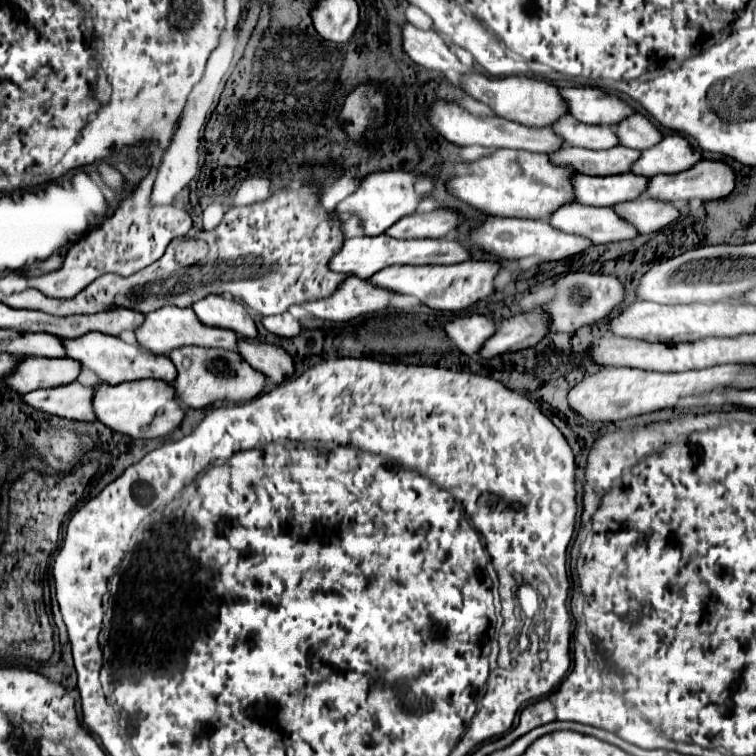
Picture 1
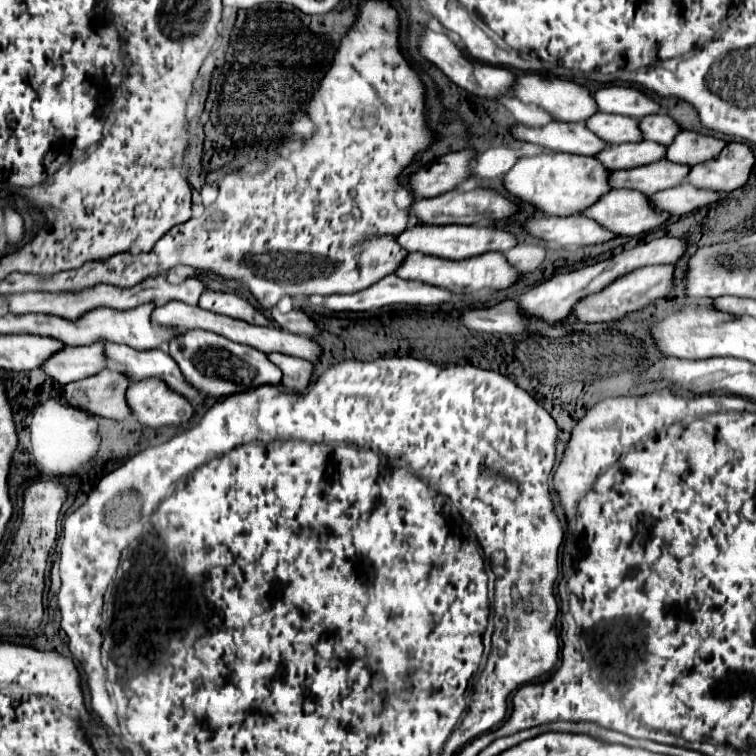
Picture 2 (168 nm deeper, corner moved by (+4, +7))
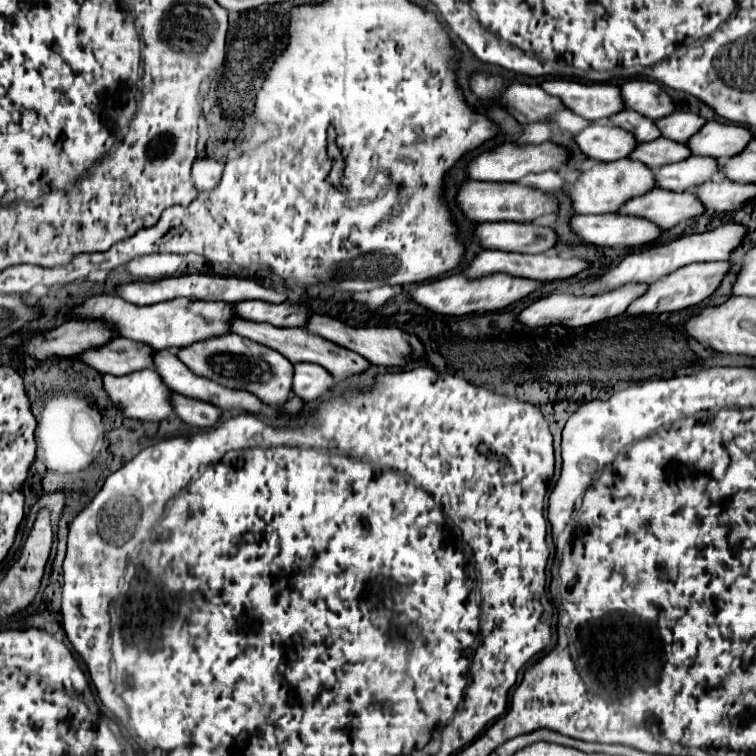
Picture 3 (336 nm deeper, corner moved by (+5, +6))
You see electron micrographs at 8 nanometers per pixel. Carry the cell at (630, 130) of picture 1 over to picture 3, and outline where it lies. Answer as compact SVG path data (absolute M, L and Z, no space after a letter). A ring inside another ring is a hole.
M676 111L670 113L668 117L662 117L656 121L656 127L660 129L662 137L672 139L676 143L686 143L706 121L694 113L684 113Z

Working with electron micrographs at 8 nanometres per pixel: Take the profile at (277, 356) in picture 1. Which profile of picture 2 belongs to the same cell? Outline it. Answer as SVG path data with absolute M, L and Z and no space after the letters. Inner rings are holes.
M279 352L269 354L269 360L283 370L283 388L293 390L293 392L303 392L311 384L311 374L315 368L311 362L285 356Z

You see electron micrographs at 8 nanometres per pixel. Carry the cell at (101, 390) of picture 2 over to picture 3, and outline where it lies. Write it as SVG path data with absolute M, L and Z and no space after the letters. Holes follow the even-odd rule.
M142 369L134 371L122 377L116 375L102 375L102 389L110 397L112 405L124 413L126 419L136 419L136 421L162 421L172 413L172 407L168 403L168 395L172 393L160 377L152 369Z

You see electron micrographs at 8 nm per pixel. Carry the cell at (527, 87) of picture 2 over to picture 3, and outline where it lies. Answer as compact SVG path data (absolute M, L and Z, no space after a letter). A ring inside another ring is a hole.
M548 79L542 83L542 89L558 97L566 109L592 123L608 119L624 109L620 87L616 85L584 85L566 79Z

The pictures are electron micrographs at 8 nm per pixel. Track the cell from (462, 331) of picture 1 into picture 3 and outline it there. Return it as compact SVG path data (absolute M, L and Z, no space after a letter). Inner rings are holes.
M624 285L620 289L608 291L604 295L596 295L596 297L584 297L584 295L568 295L568 293L550 293L544 295L540 299L536 299L534 303L526 305L518 315L516 315L516 323L528 327L528 329L538 329L538 327L546 327L546 325L558 325L558 323L566 323L568 327L584 327L584 325L592 325L610 317L616 317L620 313L624 313L624 309L628 307L628 301L632 301L632 297L638 297L640 293L644 293L646 285Z

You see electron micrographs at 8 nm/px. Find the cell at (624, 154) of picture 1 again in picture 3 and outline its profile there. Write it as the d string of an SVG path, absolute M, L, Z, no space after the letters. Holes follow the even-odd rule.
M658 137L656 141L648 141L648 143L640 143L632 149L632 153L628 155L628 159L632 161L640 161L644 165L648 165L648 169L656 171L660 169L660 165L668 165L668 163L676 163L682 161L690 155L688 147L664 137Z

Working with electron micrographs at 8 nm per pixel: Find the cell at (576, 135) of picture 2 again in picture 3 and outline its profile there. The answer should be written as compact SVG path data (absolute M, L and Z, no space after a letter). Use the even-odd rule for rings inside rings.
M592 123L590 127L582 129L574 135L578 149L596 161L618 161L624 159L636 145L632 133L624 129L616 129L602 123Z

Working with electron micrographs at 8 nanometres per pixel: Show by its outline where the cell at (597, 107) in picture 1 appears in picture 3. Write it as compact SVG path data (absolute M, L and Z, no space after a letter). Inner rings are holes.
M632 79L626 81L622 87L622 103L626 109L632 109L648 119L660 119L674 111L674 103L670 95L654 81L646 79Z

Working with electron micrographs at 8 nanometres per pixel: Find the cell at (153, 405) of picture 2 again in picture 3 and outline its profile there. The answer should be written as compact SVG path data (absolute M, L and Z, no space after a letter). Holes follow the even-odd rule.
M172 393L170 395L170 405L174 409L174 415L194 427L212 427L218 417L220 417L220 409L206 403L206 401L194 401L190 397Z

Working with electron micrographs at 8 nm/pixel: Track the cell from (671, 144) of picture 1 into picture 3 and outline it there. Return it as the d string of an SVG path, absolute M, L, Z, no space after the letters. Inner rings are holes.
M712 121L706 123L694 137L688 139L688 149L692 155L720 159L740 153L750 139L752 139L752 131L746 127Z

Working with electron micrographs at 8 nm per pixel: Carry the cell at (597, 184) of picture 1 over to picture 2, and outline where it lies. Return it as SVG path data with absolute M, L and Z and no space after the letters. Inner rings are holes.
M659 160L647 166L637 166L631 170L615 170L611 172L611 186L613 188L631 188L639 190L647 196L655 192L679 186L685 176L689 174L691 166L675 164L669 160Z

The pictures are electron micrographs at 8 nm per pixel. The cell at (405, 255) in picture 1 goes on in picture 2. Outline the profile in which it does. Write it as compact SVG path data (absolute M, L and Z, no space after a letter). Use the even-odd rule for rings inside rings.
M411 226L407 228L399 238L399 244L409 250L409 252L423 252L429 256L439 256L439 258L453 258L453 260L461 260L461 258L471 258L471 256L479 256L491 250L497 252L507 252L517 244L517 238L501 228L483 228L483 226Z

